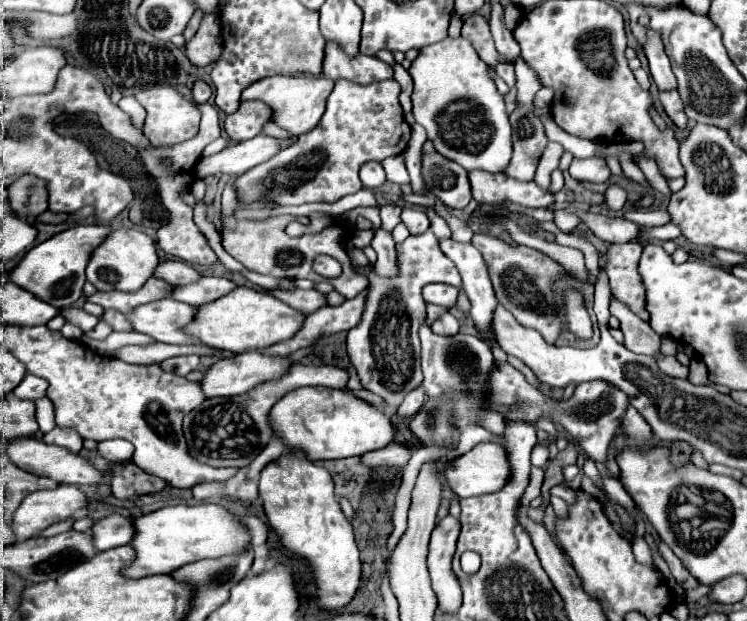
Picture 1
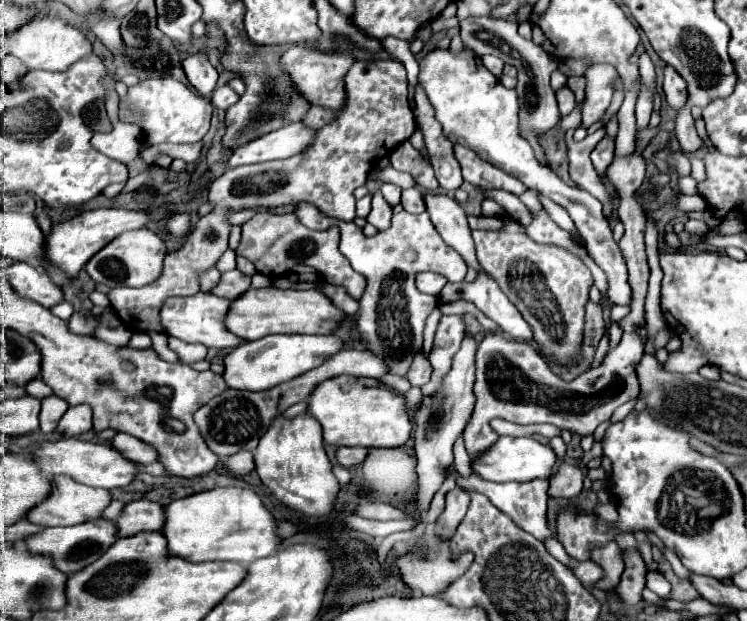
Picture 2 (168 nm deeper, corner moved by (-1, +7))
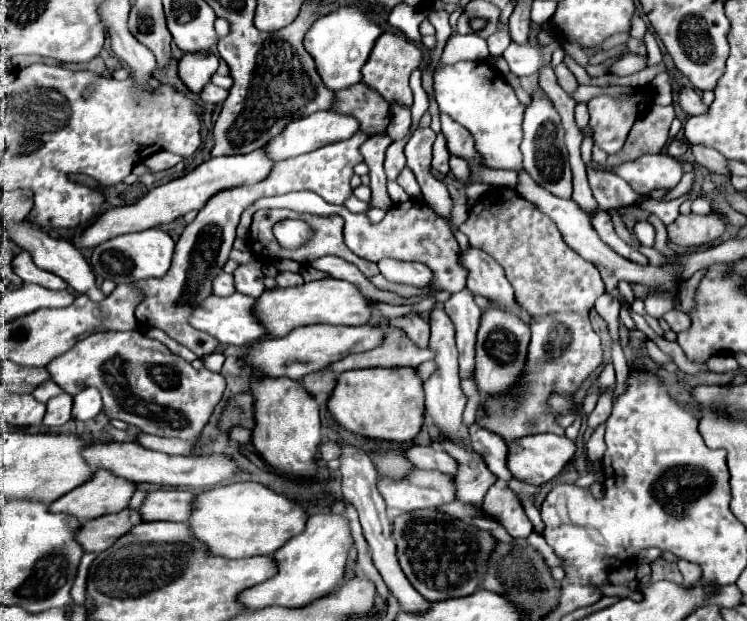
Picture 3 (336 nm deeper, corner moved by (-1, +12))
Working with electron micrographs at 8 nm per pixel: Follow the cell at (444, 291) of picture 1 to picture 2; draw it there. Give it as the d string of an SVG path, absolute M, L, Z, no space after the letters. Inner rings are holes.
M420 273L420 277L416 277L416 287L422 291L422 293L428 293L428 295L440 295L442 287L448 283L446 277L438 275L438 273Z

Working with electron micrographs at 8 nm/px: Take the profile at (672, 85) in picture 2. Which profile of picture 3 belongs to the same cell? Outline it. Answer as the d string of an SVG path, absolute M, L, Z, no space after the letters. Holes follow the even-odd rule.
M682 88L680 90L680 106L690 114L690 116L700 116L708 112L708 106L702 102L700 94L696 94L692 88Z

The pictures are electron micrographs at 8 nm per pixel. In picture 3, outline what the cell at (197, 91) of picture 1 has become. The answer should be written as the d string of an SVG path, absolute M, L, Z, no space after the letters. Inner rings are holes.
M184 54L178 62L178 76L190 92L198 94L218 68L218 58L212 54Z

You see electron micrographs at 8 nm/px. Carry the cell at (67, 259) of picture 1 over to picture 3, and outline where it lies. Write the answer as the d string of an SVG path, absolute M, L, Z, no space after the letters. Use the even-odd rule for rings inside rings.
M254 150L250 154L238 154L238 156L218 156L218 158L208 158L206 162L202 162L200 166L196 166L192 172L170 180L154 190L150 190L142 200L138 200L132 206L122 206L122 208L112 208L106 210L102 216L98 216L98 220L94 220L94 224L90 224L82 234L74 236L72 242L78 248L94 248L100 242L106 242L110 238L116 238L120 234L130 234L130 232L140 232L140 230L148 230L154 226L162 226L168 224L184 214L188 214L190 210L202 210L204 204L218 192L226 190L226 188L234 188L234 186L244 186L244 184L256 184L262 182L264 178L268 178L270 170L274 166L274 160L270 160L266 156L266 152Z

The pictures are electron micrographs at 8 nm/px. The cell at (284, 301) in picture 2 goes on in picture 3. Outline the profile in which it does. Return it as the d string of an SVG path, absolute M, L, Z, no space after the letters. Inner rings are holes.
M322 278L294 288L266 290L256 304L258 318L274 338L286 336L290 330L298 326L311 324L344 324L344 326L366 324L372 318L374 310L376 310L376 302L366 298L358 290L358 286L336 278Z

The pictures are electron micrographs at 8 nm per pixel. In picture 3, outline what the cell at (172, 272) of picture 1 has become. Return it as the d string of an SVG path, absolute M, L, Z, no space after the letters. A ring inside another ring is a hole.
M220 272L220 276L214 280L214 294L216 296L230 296L234 292L236 292L234 276L226 274L226 272Z

